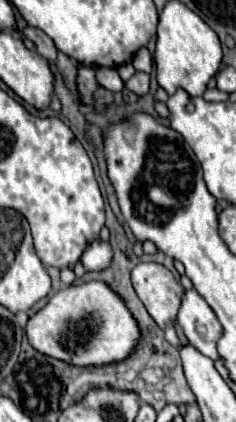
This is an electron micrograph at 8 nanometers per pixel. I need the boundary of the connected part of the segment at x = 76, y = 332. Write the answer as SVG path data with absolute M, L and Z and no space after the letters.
M89 282L83 286L69 286L55 292L49 298L49 304L29 318L27 336L31 346L41 354L47 354L51 358L57 358L75 366L101 366L101 364L119 362L127 358L139 340L139 328L131 312L125 308L125 302L107 284Z

